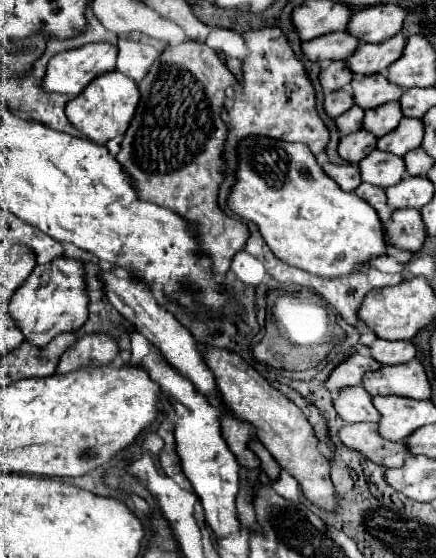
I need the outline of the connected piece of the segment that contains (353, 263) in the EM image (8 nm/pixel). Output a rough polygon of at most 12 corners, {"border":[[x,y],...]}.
{"border":[[247,139],[229,207],[275,257],[345,277],[391,245],[303,143]]}

